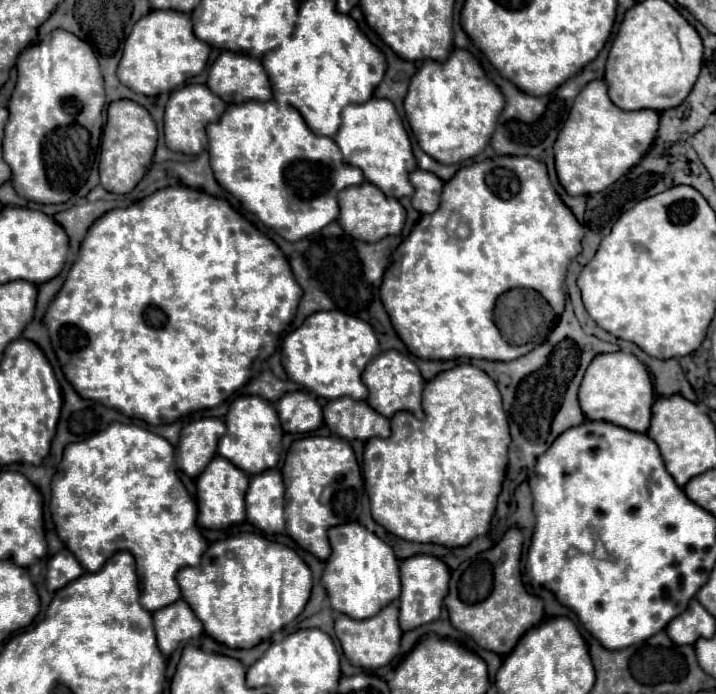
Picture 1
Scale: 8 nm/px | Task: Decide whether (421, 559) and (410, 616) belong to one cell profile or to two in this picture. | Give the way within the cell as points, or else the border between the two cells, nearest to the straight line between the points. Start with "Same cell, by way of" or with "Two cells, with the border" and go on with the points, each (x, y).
Same cell, by way of (404, 579), (406, 590), (406, 608)

